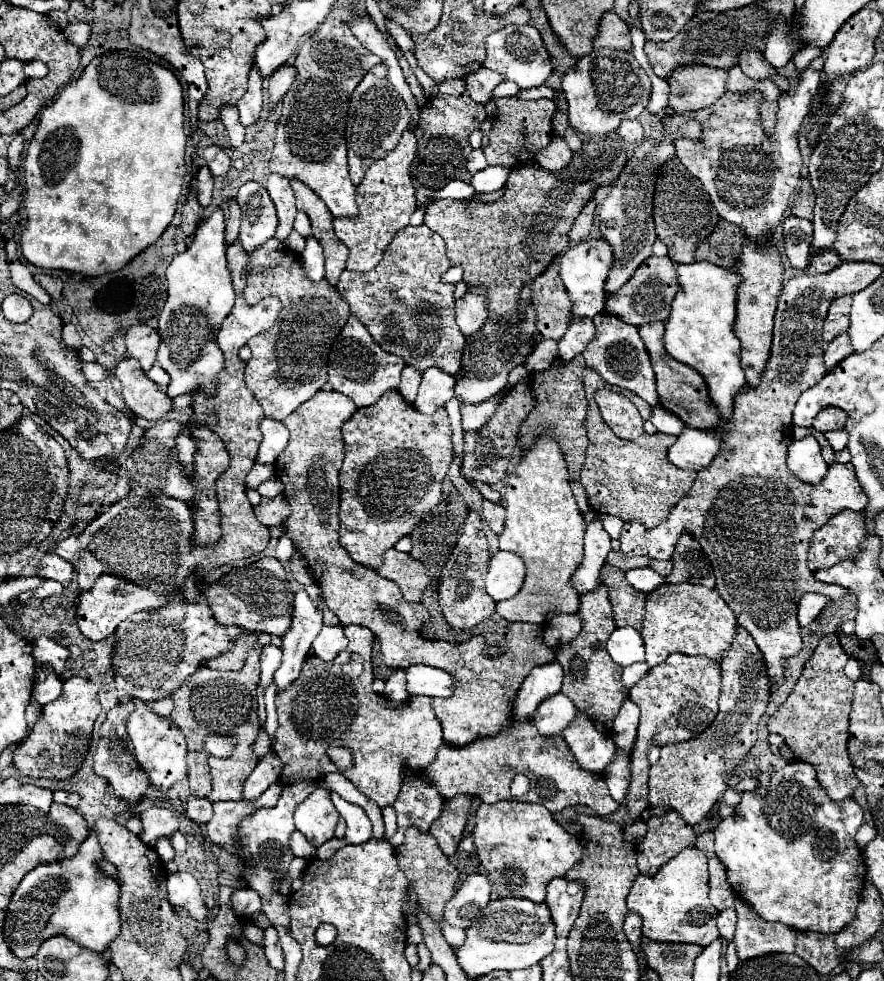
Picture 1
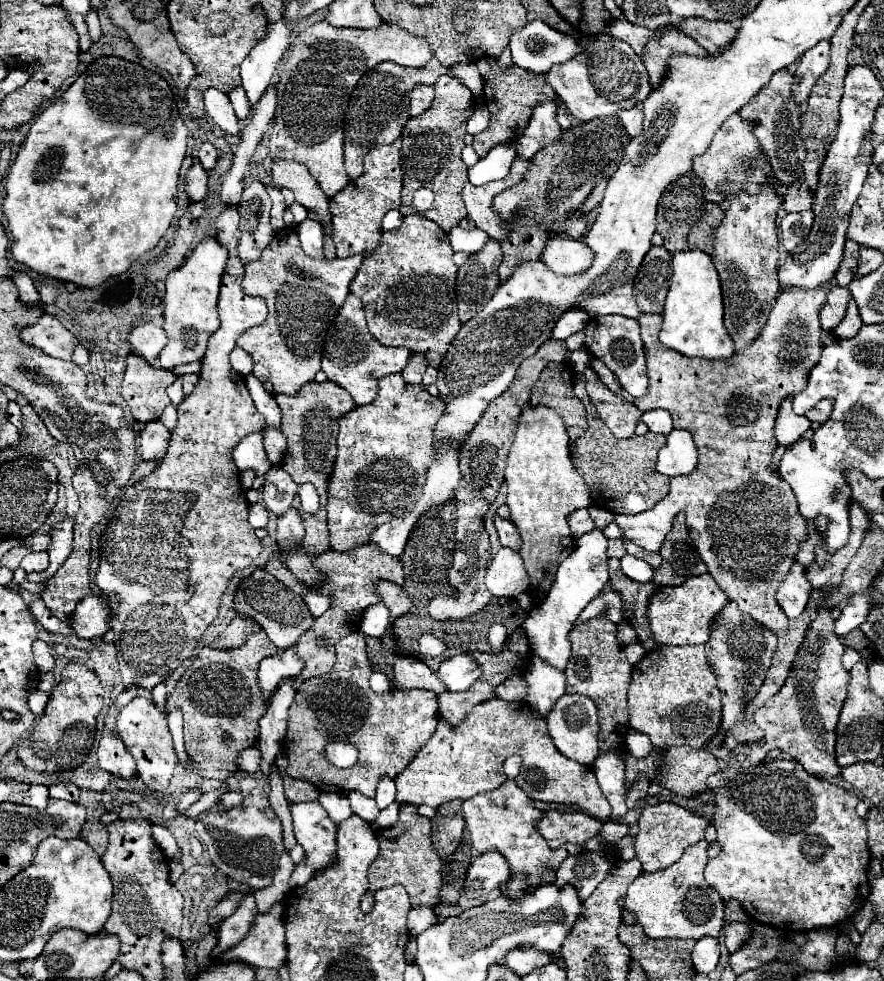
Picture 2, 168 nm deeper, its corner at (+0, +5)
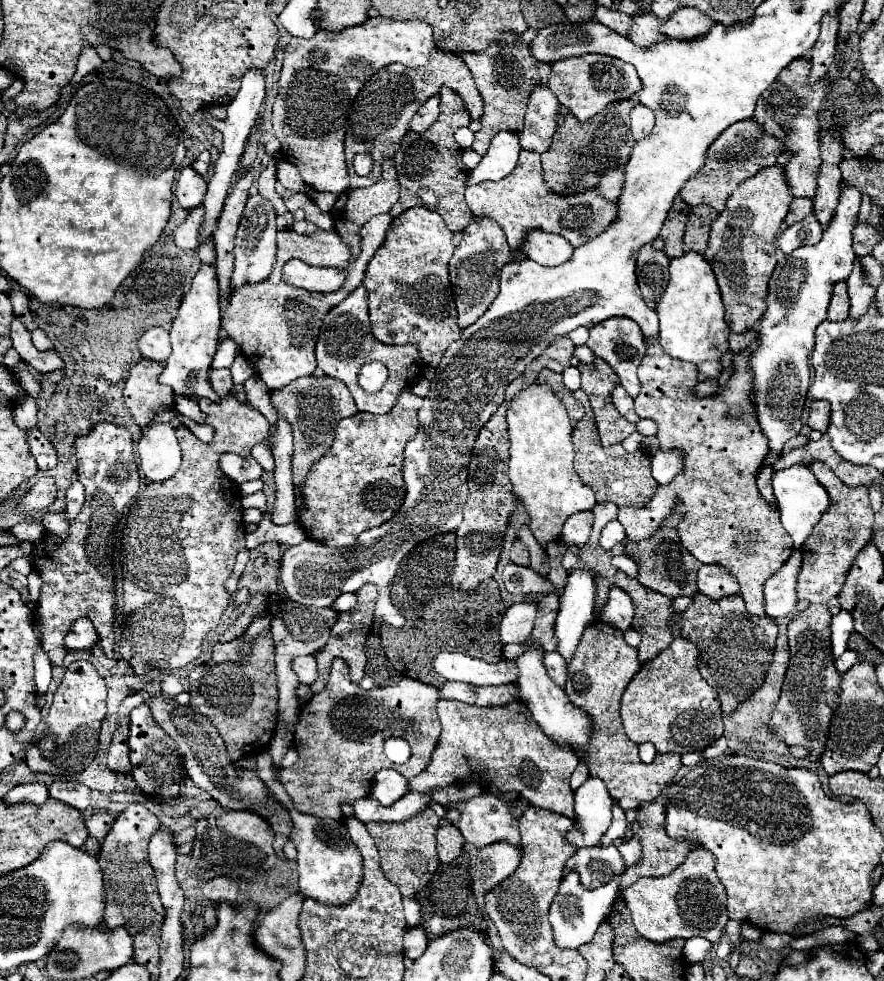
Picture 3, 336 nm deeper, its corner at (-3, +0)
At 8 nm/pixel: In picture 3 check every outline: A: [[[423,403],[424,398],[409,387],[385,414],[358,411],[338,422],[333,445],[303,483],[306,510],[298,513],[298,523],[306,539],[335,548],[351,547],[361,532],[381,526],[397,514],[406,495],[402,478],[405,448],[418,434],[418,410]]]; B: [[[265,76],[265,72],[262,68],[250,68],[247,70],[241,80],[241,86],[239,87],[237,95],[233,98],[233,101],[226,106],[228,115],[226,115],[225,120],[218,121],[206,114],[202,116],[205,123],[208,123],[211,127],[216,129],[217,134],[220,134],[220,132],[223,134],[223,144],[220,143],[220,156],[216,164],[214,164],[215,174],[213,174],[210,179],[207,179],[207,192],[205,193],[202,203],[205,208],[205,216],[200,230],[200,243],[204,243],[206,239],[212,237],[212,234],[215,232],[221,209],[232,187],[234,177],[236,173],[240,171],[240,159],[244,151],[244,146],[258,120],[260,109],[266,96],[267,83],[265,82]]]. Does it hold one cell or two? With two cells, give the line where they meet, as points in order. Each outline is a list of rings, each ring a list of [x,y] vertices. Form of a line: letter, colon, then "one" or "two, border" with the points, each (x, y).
A: one
B: one

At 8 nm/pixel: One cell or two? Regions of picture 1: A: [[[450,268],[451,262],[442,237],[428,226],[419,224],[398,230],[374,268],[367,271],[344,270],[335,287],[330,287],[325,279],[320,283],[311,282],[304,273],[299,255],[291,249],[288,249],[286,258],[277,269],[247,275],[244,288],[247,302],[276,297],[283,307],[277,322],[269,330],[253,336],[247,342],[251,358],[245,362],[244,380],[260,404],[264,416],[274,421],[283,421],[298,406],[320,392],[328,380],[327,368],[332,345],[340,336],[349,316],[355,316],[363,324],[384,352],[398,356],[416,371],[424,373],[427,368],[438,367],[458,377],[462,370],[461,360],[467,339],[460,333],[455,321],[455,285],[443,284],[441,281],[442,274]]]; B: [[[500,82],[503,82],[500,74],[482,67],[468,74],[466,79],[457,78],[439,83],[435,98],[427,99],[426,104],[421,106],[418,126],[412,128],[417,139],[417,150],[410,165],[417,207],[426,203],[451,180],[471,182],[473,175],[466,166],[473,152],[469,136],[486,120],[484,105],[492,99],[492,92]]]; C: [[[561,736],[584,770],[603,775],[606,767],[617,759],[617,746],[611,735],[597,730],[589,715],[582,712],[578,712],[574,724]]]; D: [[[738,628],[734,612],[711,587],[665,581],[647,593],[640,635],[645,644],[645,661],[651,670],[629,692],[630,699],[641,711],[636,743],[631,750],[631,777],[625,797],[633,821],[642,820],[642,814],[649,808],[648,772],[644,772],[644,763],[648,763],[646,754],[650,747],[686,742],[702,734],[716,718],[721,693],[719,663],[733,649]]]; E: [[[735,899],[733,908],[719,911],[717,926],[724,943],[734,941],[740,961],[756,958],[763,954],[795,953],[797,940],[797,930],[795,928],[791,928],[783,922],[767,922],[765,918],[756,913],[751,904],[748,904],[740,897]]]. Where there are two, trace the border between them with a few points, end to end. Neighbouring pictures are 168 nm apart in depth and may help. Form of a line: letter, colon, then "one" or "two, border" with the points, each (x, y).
A: two, border (335, 287), (337, 293), (347, 304), (351, 315)
B: two, border (465, 79), (464, 91), (472, 99), (483, 105)
C: one
D: two, border (718, 663), (707, 656), (676, 652), (661, 664), (651, 668)
E: two, border (733, 908), (736, 915), (733, 940)

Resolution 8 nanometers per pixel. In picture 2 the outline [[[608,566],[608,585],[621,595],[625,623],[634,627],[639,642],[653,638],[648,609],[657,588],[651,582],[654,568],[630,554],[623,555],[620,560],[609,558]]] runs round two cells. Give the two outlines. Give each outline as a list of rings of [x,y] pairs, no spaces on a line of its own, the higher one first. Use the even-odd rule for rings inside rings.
[[[630,554],[623,555],[619,560],[619,565],[624,575],[630,577],[632,581],[637,581],[638,583],[651,582],[654,568],[638,557],[633,557]]]
[[[609,558],[608,566],[608,585],[621,595],[625,623],[634,627],[639,642],[653,638],[648,620],[648,609],[657,586],[653,582],[638,583],[632,581],[622,572],[618,558]]]

